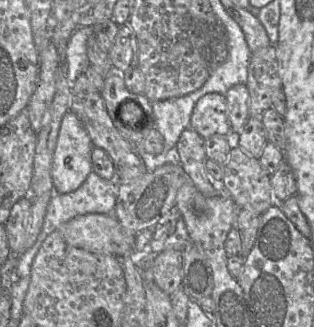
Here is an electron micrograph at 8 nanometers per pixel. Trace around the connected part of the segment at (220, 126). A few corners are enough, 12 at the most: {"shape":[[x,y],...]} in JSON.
{"shape":[[207,93],[190,127],[204,139],[231,138],[225,96]]}

